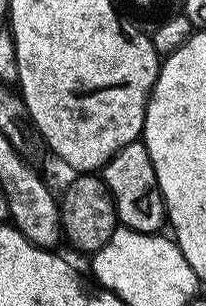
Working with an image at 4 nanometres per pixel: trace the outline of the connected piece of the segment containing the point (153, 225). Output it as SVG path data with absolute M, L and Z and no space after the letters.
M143 140L130 143L115 153L105 163L102 176L116 208L116 220L123 228L139 233L160 233L165 228L164 196L158 187L154 163L150 163L150 151L146 151Z

